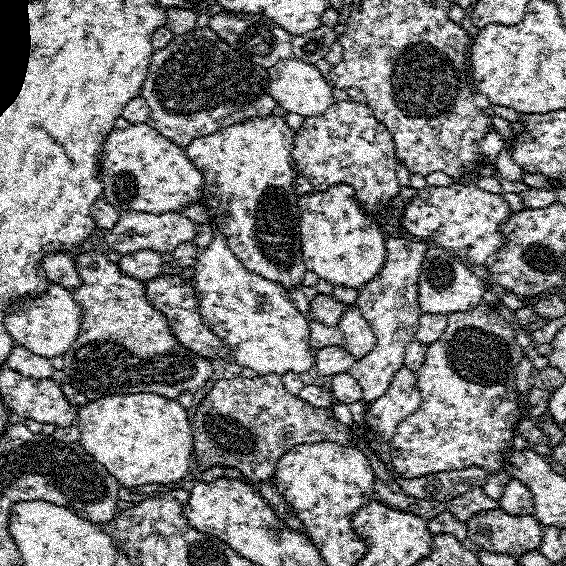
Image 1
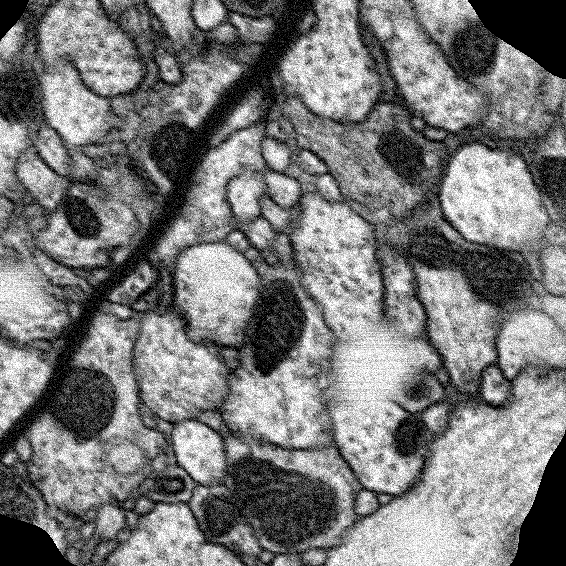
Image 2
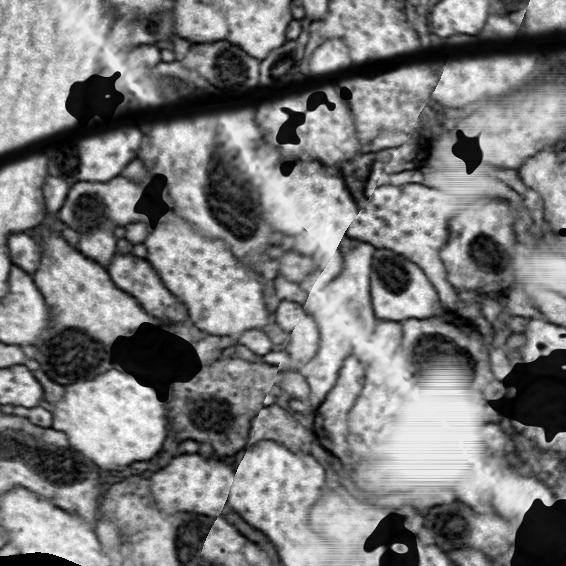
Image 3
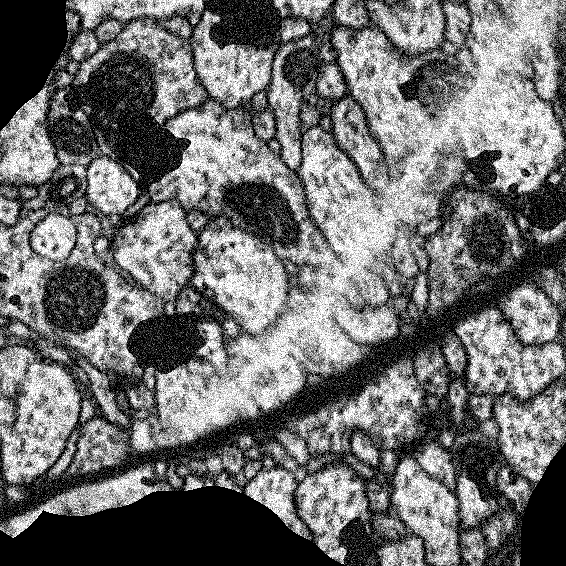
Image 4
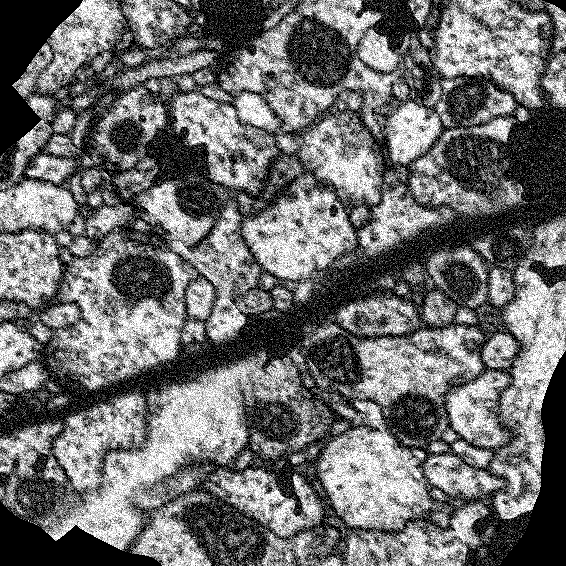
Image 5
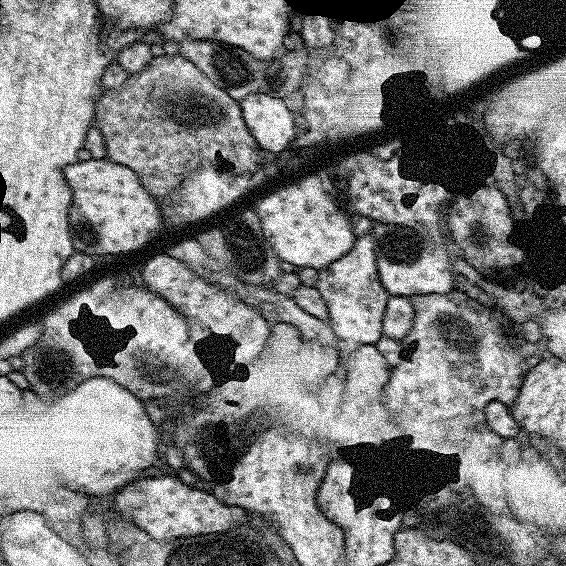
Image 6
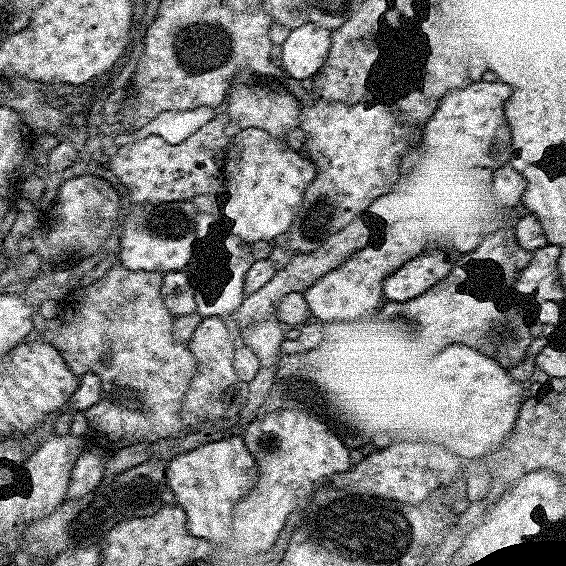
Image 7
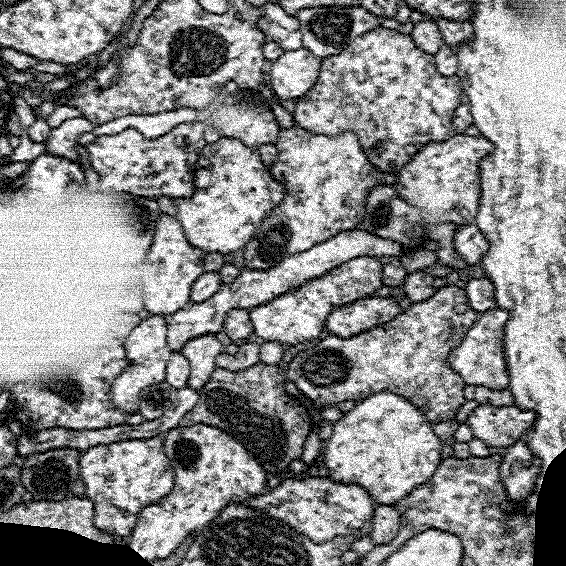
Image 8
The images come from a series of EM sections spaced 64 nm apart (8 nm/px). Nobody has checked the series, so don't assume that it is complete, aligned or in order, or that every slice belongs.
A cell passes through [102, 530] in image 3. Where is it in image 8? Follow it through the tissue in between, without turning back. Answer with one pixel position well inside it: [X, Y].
[387, 520]

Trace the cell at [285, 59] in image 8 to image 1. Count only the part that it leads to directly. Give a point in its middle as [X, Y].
[297, 87]

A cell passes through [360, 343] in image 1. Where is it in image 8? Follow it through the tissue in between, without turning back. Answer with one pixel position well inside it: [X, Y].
[202, 352]

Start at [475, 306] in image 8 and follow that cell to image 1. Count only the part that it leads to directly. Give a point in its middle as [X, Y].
[59, 268]

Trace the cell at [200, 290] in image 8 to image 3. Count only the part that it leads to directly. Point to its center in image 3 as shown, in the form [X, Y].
[296, 268]

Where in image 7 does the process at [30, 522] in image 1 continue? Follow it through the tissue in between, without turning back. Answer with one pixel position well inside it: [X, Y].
[519, 526]

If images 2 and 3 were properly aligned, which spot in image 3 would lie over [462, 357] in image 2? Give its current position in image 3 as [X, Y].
[62, 262]

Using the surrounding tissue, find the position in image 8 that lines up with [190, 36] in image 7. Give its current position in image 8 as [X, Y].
[186, 37]

